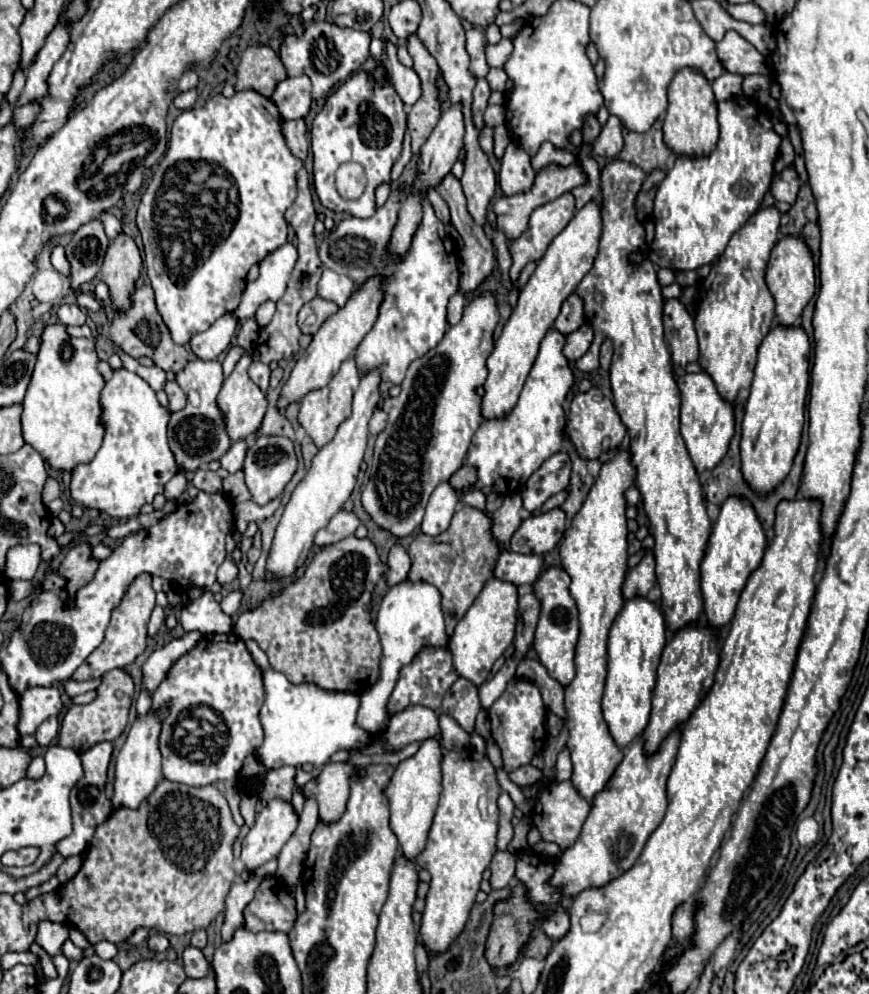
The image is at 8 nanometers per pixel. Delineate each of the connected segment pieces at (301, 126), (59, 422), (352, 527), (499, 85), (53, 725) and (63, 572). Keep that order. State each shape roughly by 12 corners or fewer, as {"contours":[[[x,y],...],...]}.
{"contours":[[[304,120],[282,124],[282,134],[294,156],[306,160],[308,138]],[[40,336],[24,440],[54,470],[102,444],[94,340]],[[340,510],[316,534],[316,546],[352,536],[360,526],[354,512]],[[492,68],[486,80],[492,90],[506,90],[506,72]],[[58,718],[44,720],[34,738],[46,748],[58,734]],[[88,544],[70,548],[60,564],[66,590],[76,592],[92,580],[100,562]]]}

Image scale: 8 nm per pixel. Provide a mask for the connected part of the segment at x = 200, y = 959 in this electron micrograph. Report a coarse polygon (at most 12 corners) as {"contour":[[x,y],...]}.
{"contour":[[198,948],[182,952],[184,970],[190,978],[204,978],[208,962]]}

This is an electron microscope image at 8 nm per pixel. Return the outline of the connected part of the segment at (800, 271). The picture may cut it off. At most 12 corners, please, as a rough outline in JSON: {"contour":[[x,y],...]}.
{"contour":[[780,238],[764,280],[792,326],[816,292],[804,238]]}

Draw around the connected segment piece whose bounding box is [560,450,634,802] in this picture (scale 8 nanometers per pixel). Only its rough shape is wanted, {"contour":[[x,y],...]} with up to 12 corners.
{"contour":[[628,450],[560,544],[580,612],[566,686],[572,784],[590,802],[622,760],[602,718],[606,642],[628,560]]}

